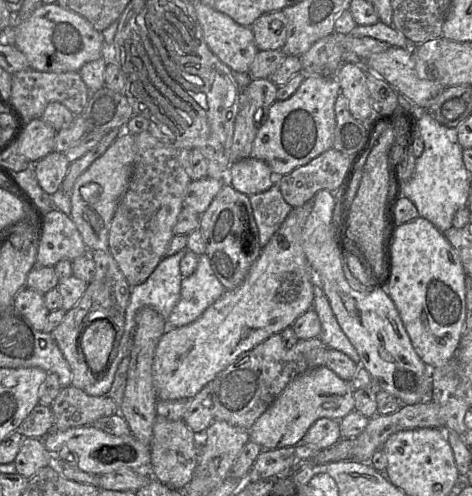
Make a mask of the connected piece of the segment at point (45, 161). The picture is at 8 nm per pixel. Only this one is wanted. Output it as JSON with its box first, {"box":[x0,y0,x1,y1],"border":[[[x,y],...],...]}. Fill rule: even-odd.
{"box":[33,151,70,195],"border":[[[52,151],[33,164],[37,181],[40,187],[49,195],[61,188],[70,162],[62,152]]]}

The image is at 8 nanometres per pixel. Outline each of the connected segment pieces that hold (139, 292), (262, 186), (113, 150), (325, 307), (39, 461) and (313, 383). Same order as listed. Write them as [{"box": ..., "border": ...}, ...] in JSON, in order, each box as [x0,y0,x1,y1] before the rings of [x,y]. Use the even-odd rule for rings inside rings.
[{"box":[83,247,189,396],"border":[[[186,247],[170,257],[164,257],[146,281],[131,287],[130,300],[125,311],[125,329],[119,343],[117,355],[104,377],[83,389],[87,394],[91,396],[100,396],[109,391],[121,361],[126,357],[130,357],[136,328],[135,315],[140,308],[150,306],[167,321],[171,311],[180,299],[181,282],[183,279],[180,272],[180,261],[187,251],[189,251],[189,249]]]},{"box":[227,157,276,196],"border":[[[249,157],[232,162],[227,183],[238,192],[250,196],[268,190],[276,183],[276,178],[267,163]]]},{"box":[70,132,135,251],"border":[[[122,132],[103,155],[78,177],[70,193],[70,217],[89,251],[109,250],[109,229],[116,207],[126,191],[135,160],[134,135]]]},{"box":[312,277,360,364],"border":[[[315,277],[313,293],[314,300],[312,309],[316,311],[321,323],[321,333],[319,335],[321,341],[327,348],[341,351],[356,364],[360,363],[360,357],[357,350],[342,331],[330,307],[329,301]]]},{"box":[13,438,51,479],"border":[[[23,438],[19,452],[13,463],[17,474],[27,479],[31,478],[41,468],[47,466],[51,453],[45,448],[43,440],[38,438]]]},{"box":[248,366,354,450],"border":[[[326,366],[315,367],[293,378],[280,395],[272,402],[266,411],[257,418],[248,430],[249,440],[258,444],[262,450],[275,450],[284,447],[296,446],[310,426],[320,418],[341,420],[354,410],[353,390],[349,381],[341,379]]]}]

